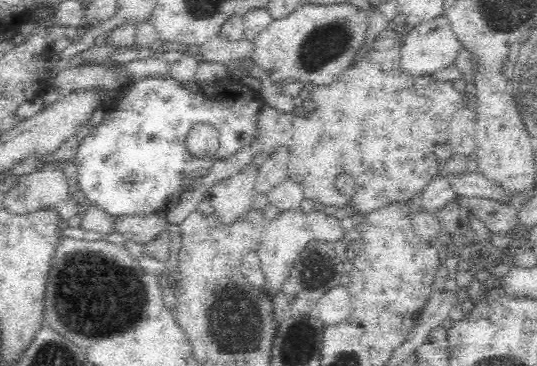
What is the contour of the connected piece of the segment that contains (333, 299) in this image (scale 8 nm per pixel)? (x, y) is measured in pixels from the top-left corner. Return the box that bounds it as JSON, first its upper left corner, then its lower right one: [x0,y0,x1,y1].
[315,282,350,326]

